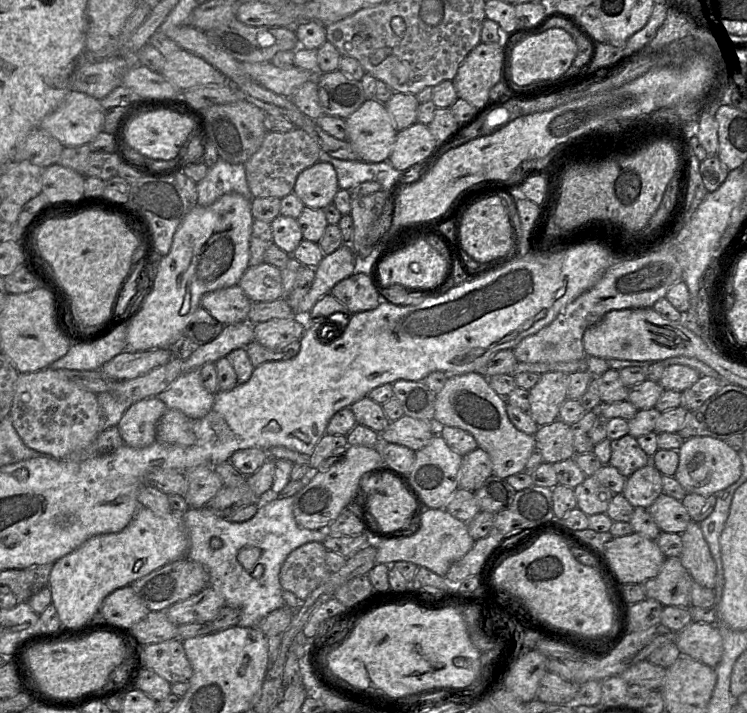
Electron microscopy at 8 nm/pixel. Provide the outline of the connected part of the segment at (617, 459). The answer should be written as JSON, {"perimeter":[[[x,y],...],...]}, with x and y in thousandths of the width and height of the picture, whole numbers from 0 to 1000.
{"perimeter":[[[839,609],[818,619],[814,652],[823,655],[835,669],[842,669],[869,649],[871,641],[858,630],[851,613]]]}

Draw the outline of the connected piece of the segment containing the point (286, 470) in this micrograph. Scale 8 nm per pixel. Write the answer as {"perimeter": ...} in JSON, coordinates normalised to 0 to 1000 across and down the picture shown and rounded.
{"perimeter":[[[367,626],[359,631],[368,645],[367,672],[360,694],[347,708],[344,719],[327,732],[311,732],[295,725],[280,711],[252,712],[244,731],[253,753],[248,781],[266,788],[277,798],[282,822],[303,850],[321,860],[321,879],[344,879],[361,858],[378,853],[382,843],[375,820],[375,799],[384,780],[412,760],[432,760],[438,743],[416,743],[400,738],[392,722],[394,697],[376,698],[372,691],[390,675],[394,651],[412,651],[414,640]]]}

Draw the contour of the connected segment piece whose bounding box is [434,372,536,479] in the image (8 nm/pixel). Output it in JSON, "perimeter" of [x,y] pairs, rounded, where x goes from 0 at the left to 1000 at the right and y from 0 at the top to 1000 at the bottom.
{"perimeter":[[[639,522],[600,527],[594,543],[584,553],[581,595],[585,599],[613,599],[629,607],[636,614],[640,628],[653,635],[659,648],[660,666],[673,672],[704,659],[705,647],[718,626],[715,610],[696,604],[681,589],[677,560],[657,544],[651,529]]]}

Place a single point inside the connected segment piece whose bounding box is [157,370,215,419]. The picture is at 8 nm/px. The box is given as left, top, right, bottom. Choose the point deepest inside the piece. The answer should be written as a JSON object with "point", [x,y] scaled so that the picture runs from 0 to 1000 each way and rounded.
{"point":[250,553]}

